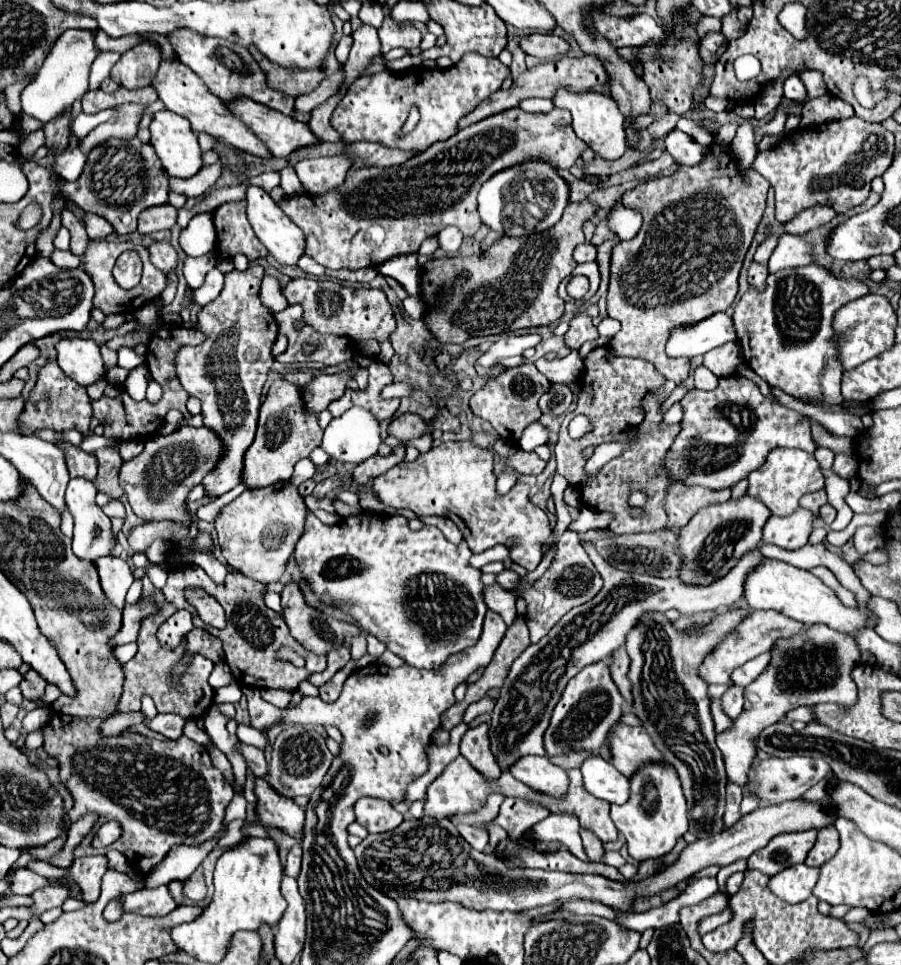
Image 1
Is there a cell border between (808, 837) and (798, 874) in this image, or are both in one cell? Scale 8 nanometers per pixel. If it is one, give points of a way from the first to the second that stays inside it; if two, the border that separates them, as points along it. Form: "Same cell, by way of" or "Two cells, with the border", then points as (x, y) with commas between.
Two cells, with the border (768, 876), (776, 875), (779, 871), (784, 871), (787, 867), (793, 866), (794, 864), (805, 862)

